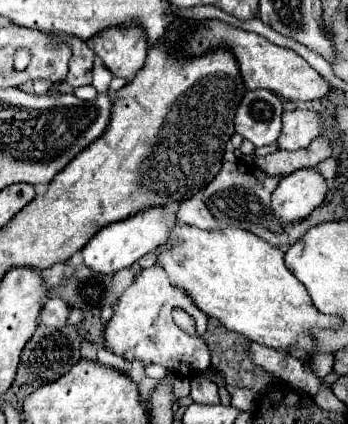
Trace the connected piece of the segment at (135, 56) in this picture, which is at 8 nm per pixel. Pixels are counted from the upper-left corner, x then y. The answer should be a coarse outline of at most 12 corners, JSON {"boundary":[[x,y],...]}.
{"boundary":[[118,24],[90,38],[96,56],[120,78],[144,66],[140,24]]}

